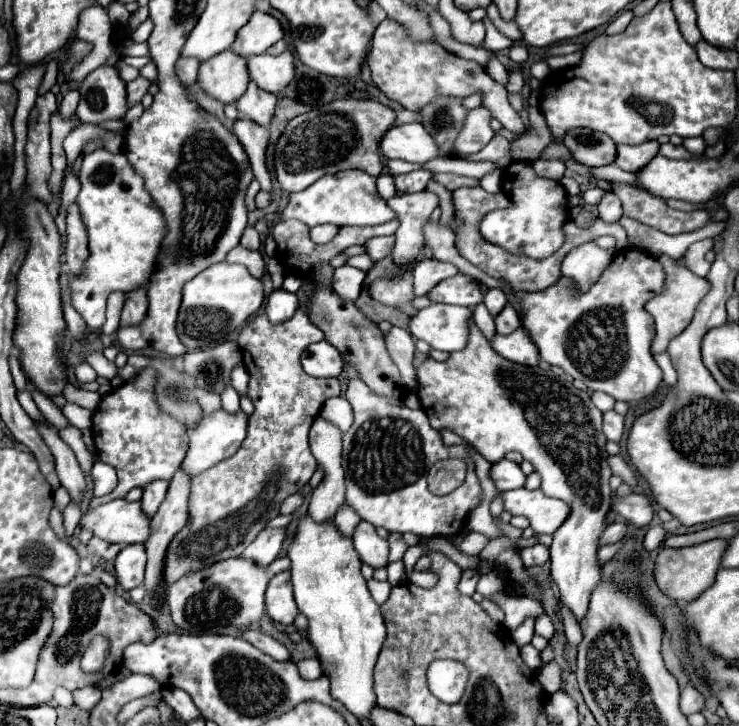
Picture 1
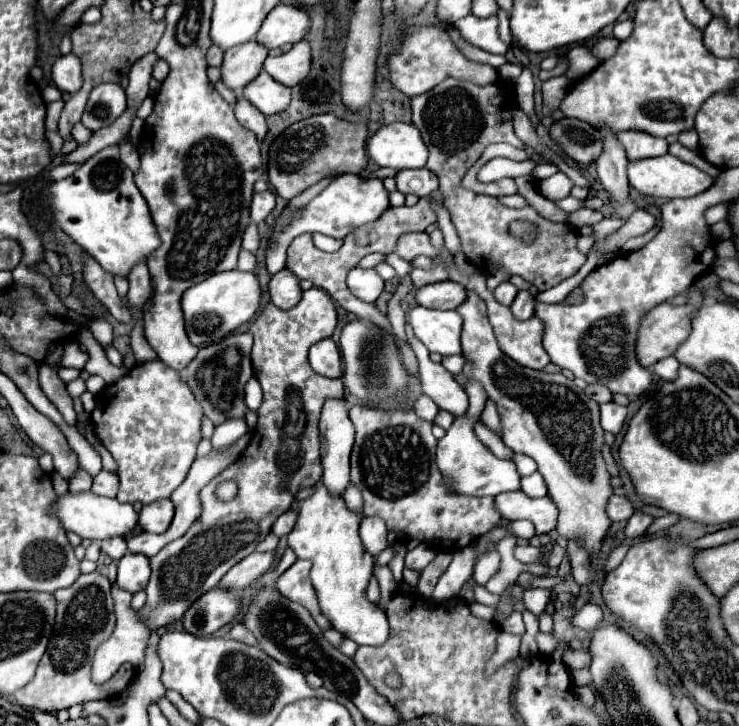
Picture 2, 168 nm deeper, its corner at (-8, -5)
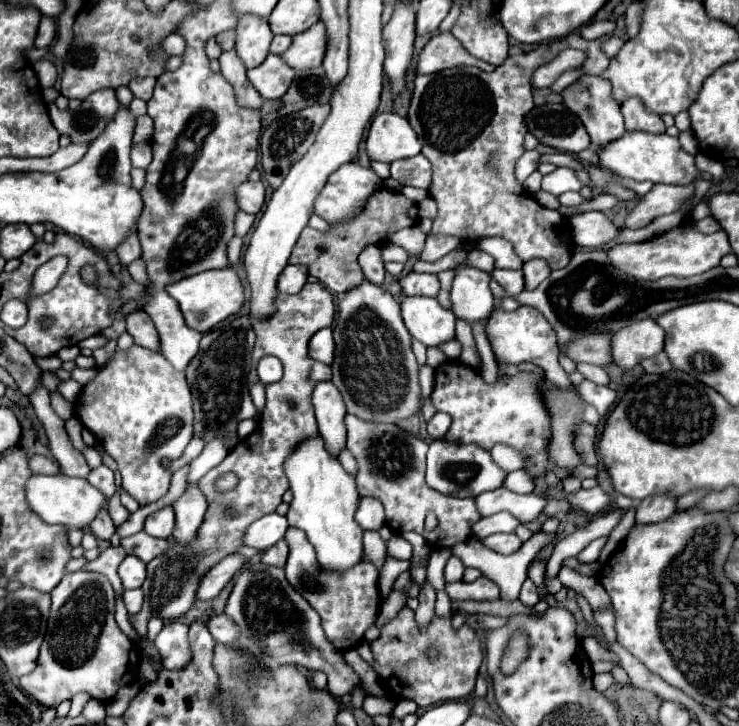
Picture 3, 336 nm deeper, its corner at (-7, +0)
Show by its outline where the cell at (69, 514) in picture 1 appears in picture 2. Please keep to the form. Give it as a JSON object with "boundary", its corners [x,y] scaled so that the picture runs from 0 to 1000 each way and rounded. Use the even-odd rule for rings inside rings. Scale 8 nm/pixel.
{"boundary":[[[106,646],[103,654],[95,660],[95,679],[116,679],[124,671],[124,657],[114,649]]]}

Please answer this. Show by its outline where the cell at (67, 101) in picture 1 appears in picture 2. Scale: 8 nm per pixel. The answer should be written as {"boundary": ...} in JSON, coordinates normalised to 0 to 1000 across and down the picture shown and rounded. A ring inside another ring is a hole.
{"boundary":[[[97,73],[81,79],[73,92],[70,92],[70,112],[81,125],[89,128],[103,128],[111,117],[111,106],[108,106],[108,81]]]}

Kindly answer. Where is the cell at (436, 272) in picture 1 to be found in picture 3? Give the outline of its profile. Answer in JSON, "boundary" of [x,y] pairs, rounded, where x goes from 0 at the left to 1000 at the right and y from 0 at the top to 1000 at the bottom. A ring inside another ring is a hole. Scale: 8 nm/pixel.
{"boundary":[[[556,311],[556,314],[545,314],[535,322],[526,322],[524,331],[545,339],[556,353],[562,353],[562,350],[570,350],[570,344],[572,344],[575,322],[567,317],[567,311]]]}

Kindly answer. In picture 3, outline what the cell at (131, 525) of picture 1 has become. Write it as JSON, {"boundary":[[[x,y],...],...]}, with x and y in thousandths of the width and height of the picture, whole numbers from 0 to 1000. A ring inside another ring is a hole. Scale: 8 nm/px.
{"boundary":[[[45,653],[37,661],[34,669],[34,686],[42,702],[64,722],[88,722],[99,727],[115,727],[120,719],[131,711],[137,700],[145,697],[145,686],[129,675],[118,661],[112,658],[93,658],[88,653],[74,653],[74,656],[55,656]]]}

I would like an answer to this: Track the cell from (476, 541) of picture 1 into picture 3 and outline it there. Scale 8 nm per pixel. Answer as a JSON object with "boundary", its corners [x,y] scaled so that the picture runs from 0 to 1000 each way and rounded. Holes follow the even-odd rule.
{"boundary":[[[610,766],[605,771],[605,780],[602,780],[602,802],[618,802],[618,799],[624,799],[627,796],[627,785],[629,785],[627,774],[621,774],[621,769]]]}

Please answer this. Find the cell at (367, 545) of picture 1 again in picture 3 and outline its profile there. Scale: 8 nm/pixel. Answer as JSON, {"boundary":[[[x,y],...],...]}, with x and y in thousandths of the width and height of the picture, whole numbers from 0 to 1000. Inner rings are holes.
{"boundary":[[[488,686],[480,716],[491,730],[513,730],[521,722],[521,705],[518,694],[510,686]]]}

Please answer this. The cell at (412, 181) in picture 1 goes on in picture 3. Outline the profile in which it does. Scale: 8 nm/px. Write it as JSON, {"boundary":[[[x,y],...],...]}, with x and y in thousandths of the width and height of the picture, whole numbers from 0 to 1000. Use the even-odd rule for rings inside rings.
{"boundary":[[[572,212],[535,220],[529,223],[529,245],[537,248],[543,256],[578,262],[583,253],[583,223]]]}

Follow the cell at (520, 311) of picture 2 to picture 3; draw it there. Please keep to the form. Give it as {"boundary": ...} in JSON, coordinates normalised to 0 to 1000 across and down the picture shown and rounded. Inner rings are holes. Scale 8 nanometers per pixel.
{"boundary":[[[719,358],[708,364],[708,377],[710,377],[710,399],[724,399],[746,377],[746,369],[735,358]]]}

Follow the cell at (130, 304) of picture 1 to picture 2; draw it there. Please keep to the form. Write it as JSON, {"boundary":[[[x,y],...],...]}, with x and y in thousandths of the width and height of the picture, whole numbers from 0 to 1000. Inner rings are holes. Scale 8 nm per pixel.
{"boundary":[[[187,362],[176,379],[173,379],[173,387],[176,387],[176,401],[173,401],[173,420],[176,423],[187,423],[187,426],[195,426],[195,420],[200,417],[200,412],[206,409],[206,393],[203,393],[203,376],[200,376],[200,368],[198,362]]]}

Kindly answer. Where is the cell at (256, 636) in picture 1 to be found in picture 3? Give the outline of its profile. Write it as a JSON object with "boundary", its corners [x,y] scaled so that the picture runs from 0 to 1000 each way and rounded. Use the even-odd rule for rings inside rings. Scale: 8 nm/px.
{"boundary":[[[291,846],[280,854],[280,865],[286,871],[286,876],[291,879],[291,884],[313,890],[313,884],[318,884],[323,879],[323,865],[318,862],[318,857],[313,857],[313,851],[307,851],[307,846]]]}

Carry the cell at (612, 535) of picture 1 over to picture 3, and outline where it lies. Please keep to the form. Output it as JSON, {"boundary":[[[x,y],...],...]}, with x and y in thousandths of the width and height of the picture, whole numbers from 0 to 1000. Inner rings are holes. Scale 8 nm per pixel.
{"boundary":[[[873,686],[862,697],[862,711],[859,716],[867,722],[881,722],[881,719],[897,719],[908,713],[916,705],[916,686]]]}

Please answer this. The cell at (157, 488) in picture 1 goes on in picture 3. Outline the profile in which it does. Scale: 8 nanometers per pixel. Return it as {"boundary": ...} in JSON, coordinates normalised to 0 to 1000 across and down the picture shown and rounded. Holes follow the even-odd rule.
{"boundary":[[[231,697],[207,705],[196,716],[196,733],[210,738],[210,741],[221,741],[221,744],[231,741],[234,727],[237,727],[237,708],[234,708]]]}

